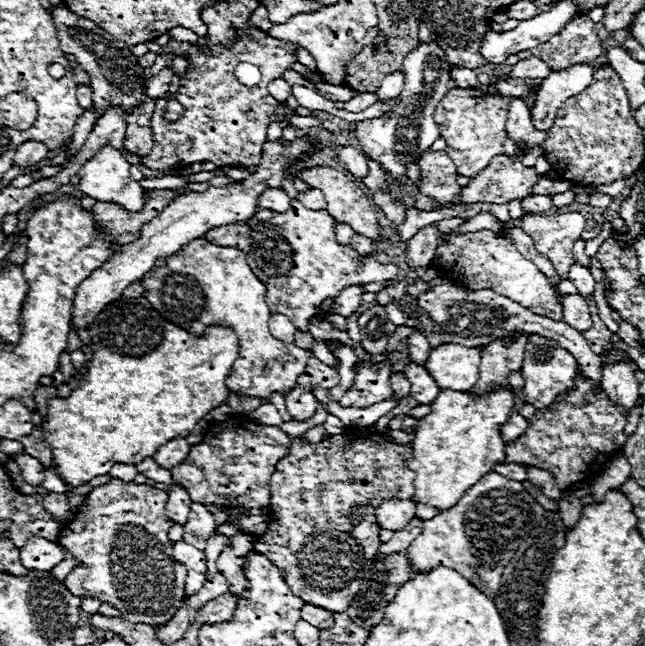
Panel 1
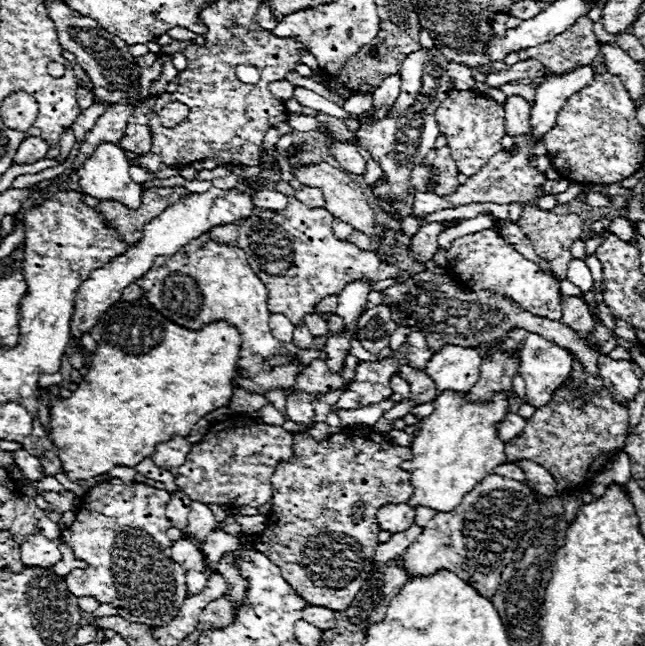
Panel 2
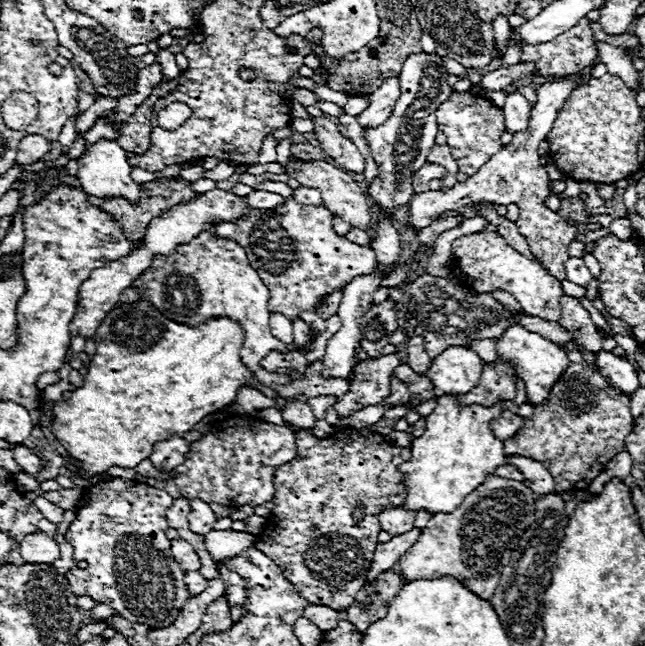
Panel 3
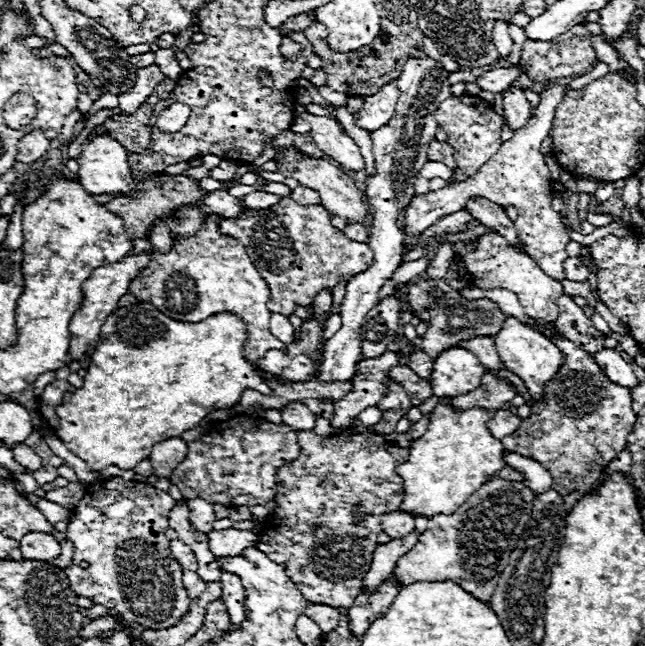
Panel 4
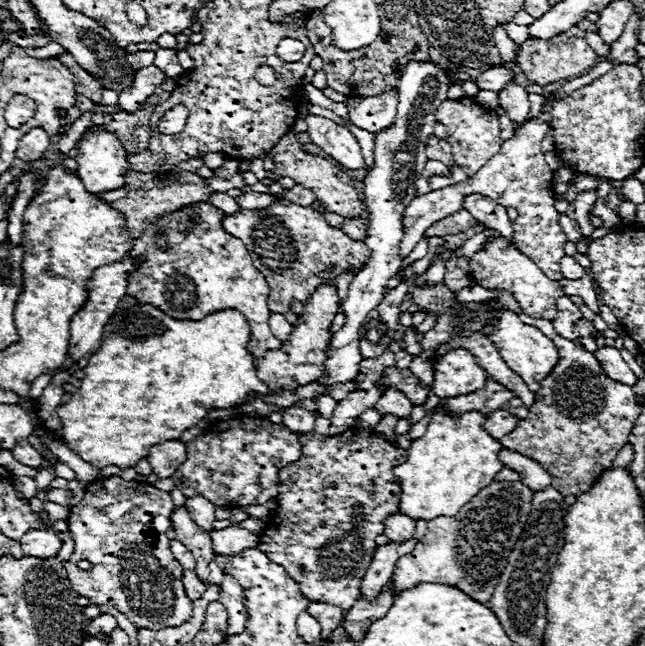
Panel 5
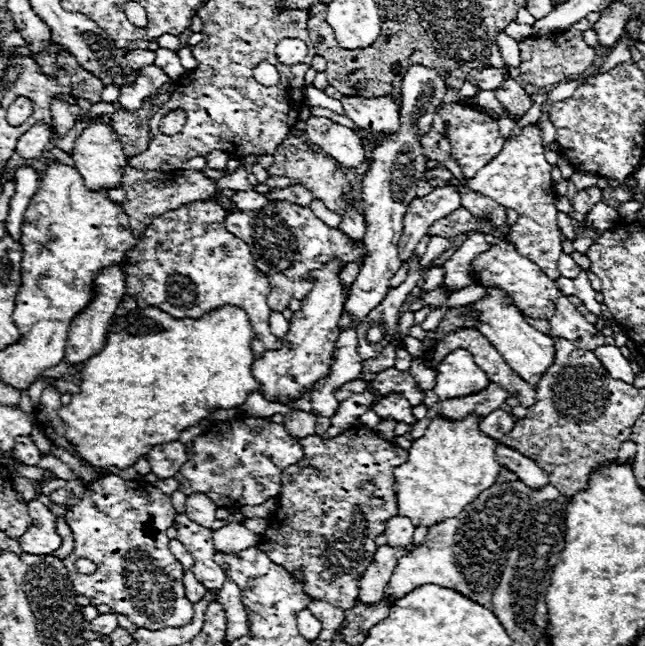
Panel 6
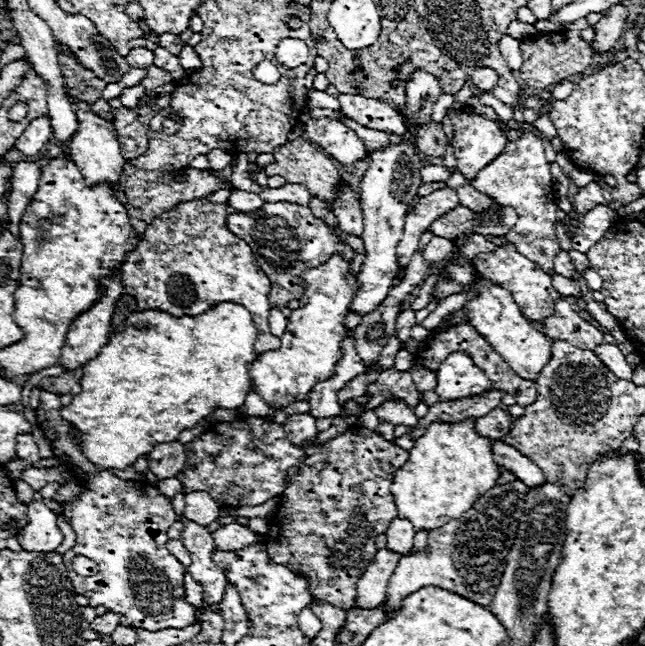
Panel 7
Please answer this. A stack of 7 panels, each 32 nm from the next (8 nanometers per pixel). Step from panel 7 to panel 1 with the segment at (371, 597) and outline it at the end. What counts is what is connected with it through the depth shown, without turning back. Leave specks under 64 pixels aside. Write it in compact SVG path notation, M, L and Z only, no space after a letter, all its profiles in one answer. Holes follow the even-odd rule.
M414 518L414 520L412 520L412 524L408 524L408 528L402 528L400 532L394 532L392 540L380 546L378 554L404 552L404 550L412 544L412 540L422 532L422 526L424 526L424 522L422 522L422 520L418 520L418 518Z

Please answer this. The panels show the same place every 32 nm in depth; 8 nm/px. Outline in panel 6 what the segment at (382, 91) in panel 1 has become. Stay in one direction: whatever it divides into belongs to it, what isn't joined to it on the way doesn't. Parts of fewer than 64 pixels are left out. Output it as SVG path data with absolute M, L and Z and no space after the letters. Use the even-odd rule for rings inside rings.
M390 96L380 98L342 98L346 116L368 132L390 132L398 128L398 104Z

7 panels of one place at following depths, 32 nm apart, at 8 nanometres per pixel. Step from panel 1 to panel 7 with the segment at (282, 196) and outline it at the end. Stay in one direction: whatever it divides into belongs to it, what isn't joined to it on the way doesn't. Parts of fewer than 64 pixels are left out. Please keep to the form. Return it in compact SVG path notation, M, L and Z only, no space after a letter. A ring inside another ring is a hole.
M232 190L232 196L228 198L230 208L236 212L254 212L264 206L264 200L254 194L254 192L244 192L244 190Z

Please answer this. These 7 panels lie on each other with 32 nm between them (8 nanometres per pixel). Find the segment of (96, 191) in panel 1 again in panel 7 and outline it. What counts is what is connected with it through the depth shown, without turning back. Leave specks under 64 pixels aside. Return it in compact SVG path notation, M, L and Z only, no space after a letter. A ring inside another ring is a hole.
M78 110L76 112L78 118L78 132L72 140L72 148L70 148L70 158L72 162L80 168L84 180L88 186L96 186L100 182L108 182L108 184L116 184L122 176L122 168L128 162L122 154L116 130L112 126L112 122L92 114L90 110Z

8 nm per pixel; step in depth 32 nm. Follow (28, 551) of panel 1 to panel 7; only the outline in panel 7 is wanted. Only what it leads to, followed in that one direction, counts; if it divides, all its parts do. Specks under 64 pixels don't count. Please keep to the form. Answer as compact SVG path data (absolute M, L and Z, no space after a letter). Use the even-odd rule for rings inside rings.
M30 502L28 518L30 522L24 526L22 534L16 536L22 550L54 552L62 542L62 534L56 526L56 514L42 502Z

